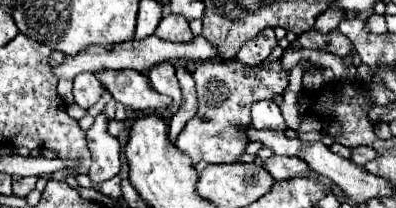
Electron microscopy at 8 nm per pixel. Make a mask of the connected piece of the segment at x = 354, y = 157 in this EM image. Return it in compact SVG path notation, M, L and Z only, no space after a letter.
M356 146L356 148L352 148L352 154L350 154L350 160L360 166L364 166L366 162L370 162L374 158L376 158L376 152L370 146Z

